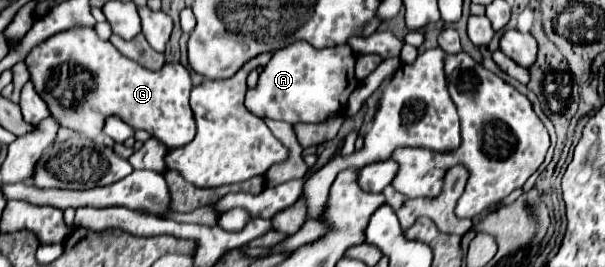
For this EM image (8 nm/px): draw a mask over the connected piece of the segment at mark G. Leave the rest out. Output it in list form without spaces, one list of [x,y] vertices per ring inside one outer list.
[[[73,28],[37,44],[25,58],[31,82],[61,128],[95,140],[109,116],[119,116],[135,130],[145,130],[169,150],[189,144],[195,120],[189,106],[191,76],[181,64],[165,64],[153,72],[125,58],[111,42],[99,40],[93,28]]]

